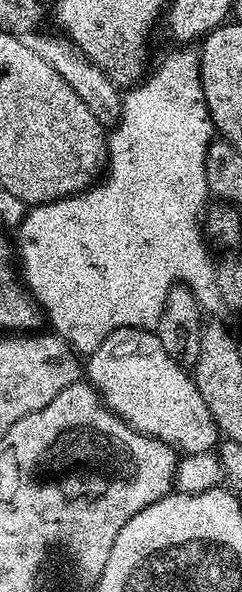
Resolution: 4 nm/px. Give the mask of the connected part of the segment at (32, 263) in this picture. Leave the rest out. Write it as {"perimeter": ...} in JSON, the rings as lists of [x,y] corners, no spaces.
{"perimeter":[[[184,46],[181,52],[172,52],[160,65],[155,68],[154,71],[145,79],[143,82],[129,87],[127,91],[123,93],[122,103],[120,105],[120,122],[119,125],[111,129],[110,135],[108,136],[108,166],[102,177],[102,179],[93,184],[91,188],[87,188],[84,192],[79,192],[73,196],[67,196],[61,200],[55,200],[49,204],[38,204],[32,207],[29,207],[24,213],[24,220],[21,222],[18,229],[18,235],[20,235],[20,244],[18,240],[18,264],[22,269],[22,279],[25,284],[28,285],[29,292],[35,296],[36,300],[40,303],[41,308],[44,309],[44,314],[47,320],[47,323],[52,324],[51,331],[57,336],[61,336],[63,340],[71,346],[71,348],[76,349],[77,353],[80,354],[90,354],[93,350],[98,347],[98,345],[103,342],[108,335],[114,330],[119,328],[147,328],[149,330],[155,329],[156,323],[160,321],[160,315],[164,309],[164,303],[166,298],[170,294],[170,290],[177,285],[183,286],[190,289],[193,294],[199,298],[201,305],[208,306],[208,303],[214,304],[214,306],[220,304],[220,295],[218,294],[218,286],[216,285],[216,264],[212,256],[208,253],[209,245],[206,243],[206,237],[202,231],[202,213],[205,211],[206,205],[210,200],[210,193],[208,190],[208,183],[206,182],[206,158],[208,157],[208,147],[211,146],[214,142],[214,125],[212,120],[208,116],[208,107],[204,101],[204,91],[202,90],[202,78],[200,77],[200,52],[194,50],[191,52],[191,47]]]}

